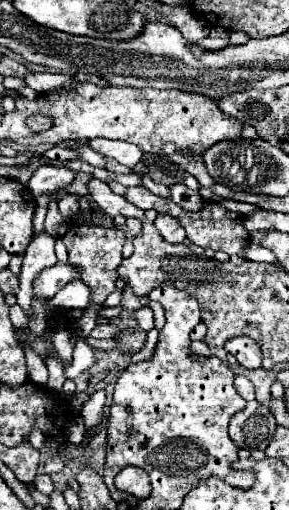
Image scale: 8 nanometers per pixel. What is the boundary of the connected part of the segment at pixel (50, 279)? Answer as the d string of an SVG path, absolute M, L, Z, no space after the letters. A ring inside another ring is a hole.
M56 264L52 268L46 268L42 270L36 280L34 280L34 294L32 298L34 300L40 300L40 302L48 302L54 298L54 294L64 288L72 278L78 278L78 272L70 266L70 264Z

